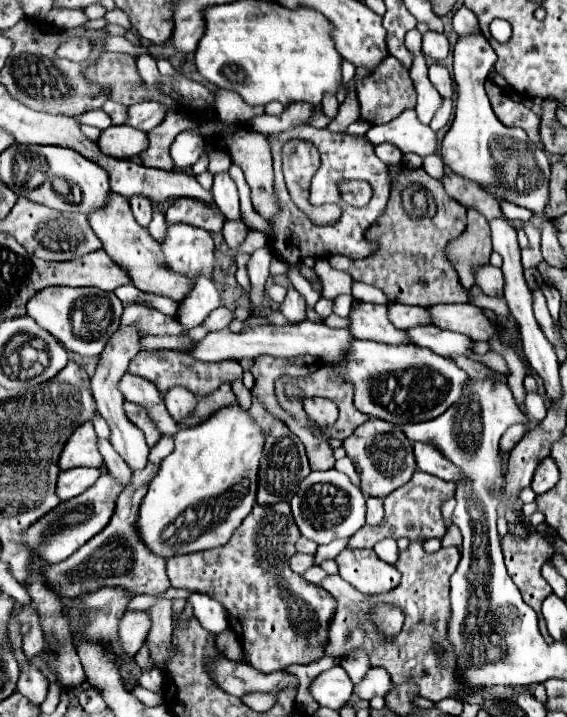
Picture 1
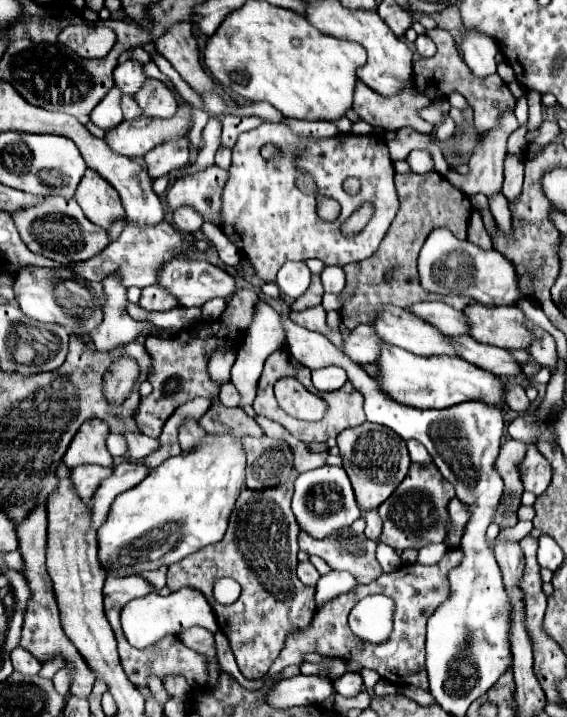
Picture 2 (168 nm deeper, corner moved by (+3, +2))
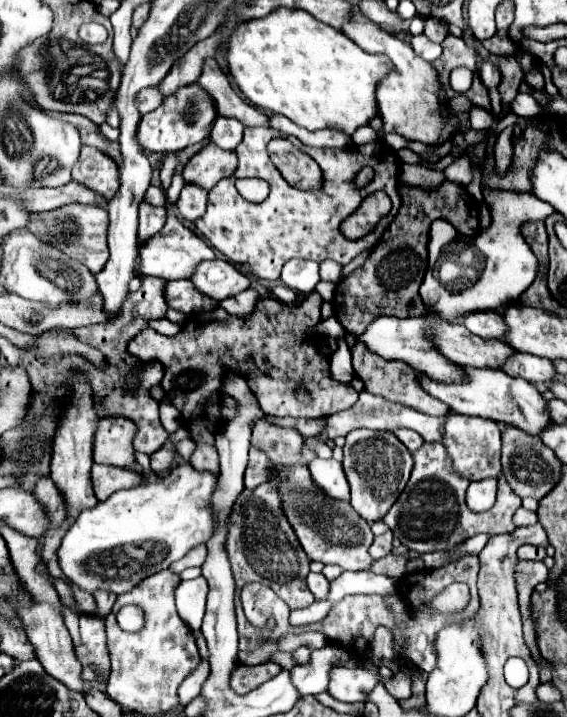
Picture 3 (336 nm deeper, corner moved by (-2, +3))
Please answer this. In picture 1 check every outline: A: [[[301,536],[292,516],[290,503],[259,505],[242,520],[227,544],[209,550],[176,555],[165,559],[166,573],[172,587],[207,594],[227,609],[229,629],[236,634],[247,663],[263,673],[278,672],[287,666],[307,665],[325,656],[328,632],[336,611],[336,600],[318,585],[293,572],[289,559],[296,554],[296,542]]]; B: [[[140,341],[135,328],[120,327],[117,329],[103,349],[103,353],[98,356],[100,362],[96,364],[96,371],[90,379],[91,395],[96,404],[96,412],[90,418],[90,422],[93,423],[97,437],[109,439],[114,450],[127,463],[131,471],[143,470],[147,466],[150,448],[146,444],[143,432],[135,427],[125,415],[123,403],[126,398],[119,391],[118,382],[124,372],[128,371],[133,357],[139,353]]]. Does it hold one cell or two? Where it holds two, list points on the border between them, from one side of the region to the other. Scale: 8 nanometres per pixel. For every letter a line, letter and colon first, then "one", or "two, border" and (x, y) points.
A: one
B: two, border (96, 412), (107, 424), (109, 438)

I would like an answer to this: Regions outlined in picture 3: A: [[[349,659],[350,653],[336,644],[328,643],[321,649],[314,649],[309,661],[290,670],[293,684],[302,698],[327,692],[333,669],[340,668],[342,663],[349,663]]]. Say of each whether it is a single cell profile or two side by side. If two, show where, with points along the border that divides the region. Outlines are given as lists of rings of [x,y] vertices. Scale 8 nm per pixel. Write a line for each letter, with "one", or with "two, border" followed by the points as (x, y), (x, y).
A: one

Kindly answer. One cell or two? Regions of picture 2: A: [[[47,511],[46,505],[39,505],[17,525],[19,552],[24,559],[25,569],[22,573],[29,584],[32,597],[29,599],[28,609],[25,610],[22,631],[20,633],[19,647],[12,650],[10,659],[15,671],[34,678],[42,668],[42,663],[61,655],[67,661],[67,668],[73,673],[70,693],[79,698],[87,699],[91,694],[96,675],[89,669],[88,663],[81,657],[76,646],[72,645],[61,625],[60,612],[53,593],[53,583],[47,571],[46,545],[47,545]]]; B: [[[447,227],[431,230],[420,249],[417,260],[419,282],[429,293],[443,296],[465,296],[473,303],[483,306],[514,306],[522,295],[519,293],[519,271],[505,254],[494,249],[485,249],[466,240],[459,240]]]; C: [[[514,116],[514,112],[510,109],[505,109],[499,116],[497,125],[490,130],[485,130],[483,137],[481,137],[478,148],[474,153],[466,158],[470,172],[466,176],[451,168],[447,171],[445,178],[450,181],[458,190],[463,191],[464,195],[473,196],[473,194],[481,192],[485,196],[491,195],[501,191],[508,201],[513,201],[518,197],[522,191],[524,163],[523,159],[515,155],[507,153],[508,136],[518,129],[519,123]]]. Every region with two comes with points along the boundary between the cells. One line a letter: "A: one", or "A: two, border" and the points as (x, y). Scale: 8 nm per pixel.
A: two, border (19, 647), (24, 647), (41, 664)
B: one
C: two, border (507, 153), (502, 162), (503, 182), (501, 191)

